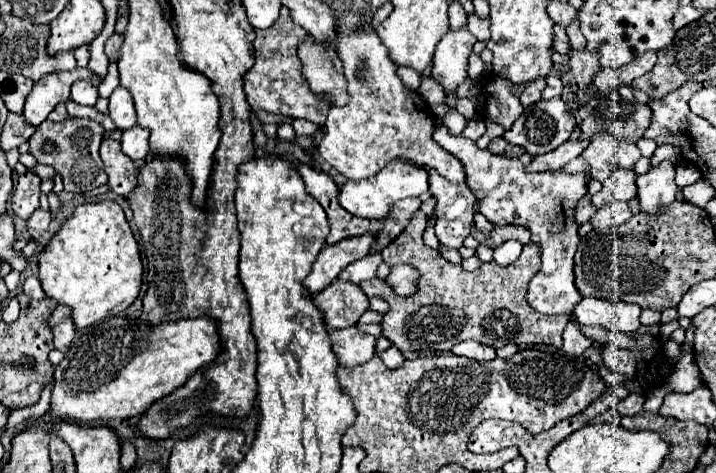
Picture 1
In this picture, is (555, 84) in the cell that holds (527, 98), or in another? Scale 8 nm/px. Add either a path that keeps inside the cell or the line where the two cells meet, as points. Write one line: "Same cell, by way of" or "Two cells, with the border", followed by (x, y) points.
Two cells, with the border (542, 99), (542, 93), (543, 90), (545, 90), (546, 86), (546, 77)

